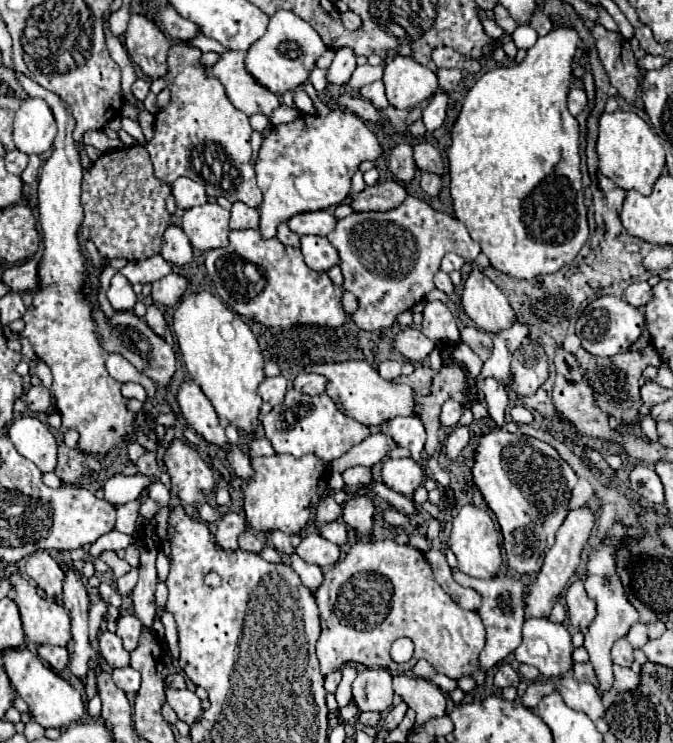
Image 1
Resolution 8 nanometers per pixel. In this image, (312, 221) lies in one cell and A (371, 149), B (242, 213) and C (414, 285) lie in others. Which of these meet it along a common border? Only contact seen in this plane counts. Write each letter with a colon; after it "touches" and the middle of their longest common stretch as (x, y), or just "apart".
A: touches (308, 211)
B: apart
C: touches (333, 229)

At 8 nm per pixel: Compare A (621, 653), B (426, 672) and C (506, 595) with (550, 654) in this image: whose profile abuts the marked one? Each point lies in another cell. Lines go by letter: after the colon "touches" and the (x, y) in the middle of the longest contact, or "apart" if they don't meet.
A: apart
B: apart
C: touches (520, 636)

